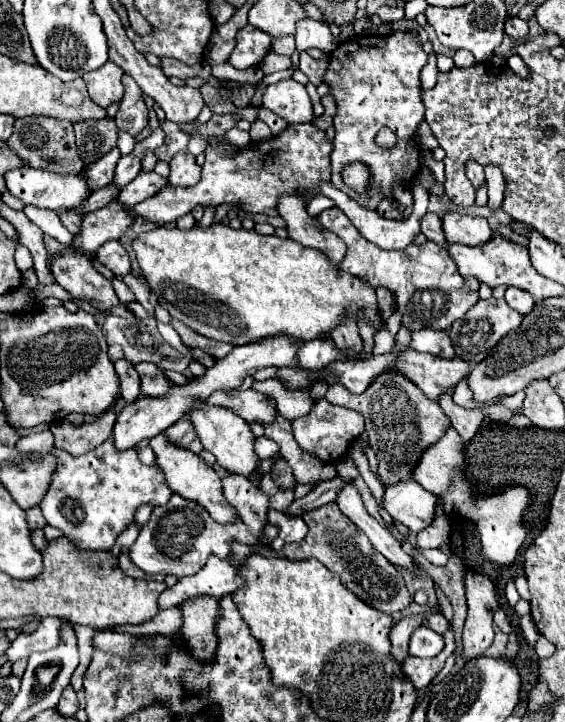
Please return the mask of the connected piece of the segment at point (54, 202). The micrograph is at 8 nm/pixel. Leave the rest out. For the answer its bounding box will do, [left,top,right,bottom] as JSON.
[4,166,90,212]

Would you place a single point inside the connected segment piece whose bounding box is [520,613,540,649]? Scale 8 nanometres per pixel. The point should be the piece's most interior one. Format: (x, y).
(529, 629)

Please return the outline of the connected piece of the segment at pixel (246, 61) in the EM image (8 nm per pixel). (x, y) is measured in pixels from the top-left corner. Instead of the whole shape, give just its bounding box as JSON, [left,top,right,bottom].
[228,24,272,70]

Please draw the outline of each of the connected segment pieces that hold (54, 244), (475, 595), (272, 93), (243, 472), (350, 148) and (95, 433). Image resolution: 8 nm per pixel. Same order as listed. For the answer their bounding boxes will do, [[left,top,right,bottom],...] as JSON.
[[44,234,120,310],[464,572,498,658],[262,80,314,124],[186,402,260,476],[324,30,428,210],[52,408,116,456]]

